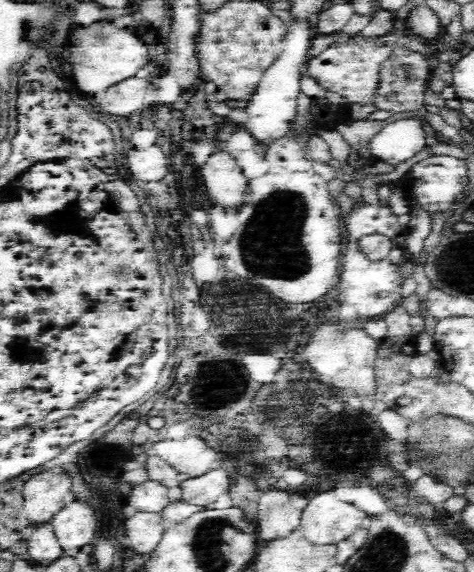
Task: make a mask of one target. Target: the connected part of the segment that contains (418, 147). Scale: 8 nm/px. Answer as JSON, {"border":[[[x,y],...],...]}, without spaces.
{"border":[[[400,119],[386,123],[368,143],[372,159],[398,165],[426,147],[426,133],[420,119]]]}

